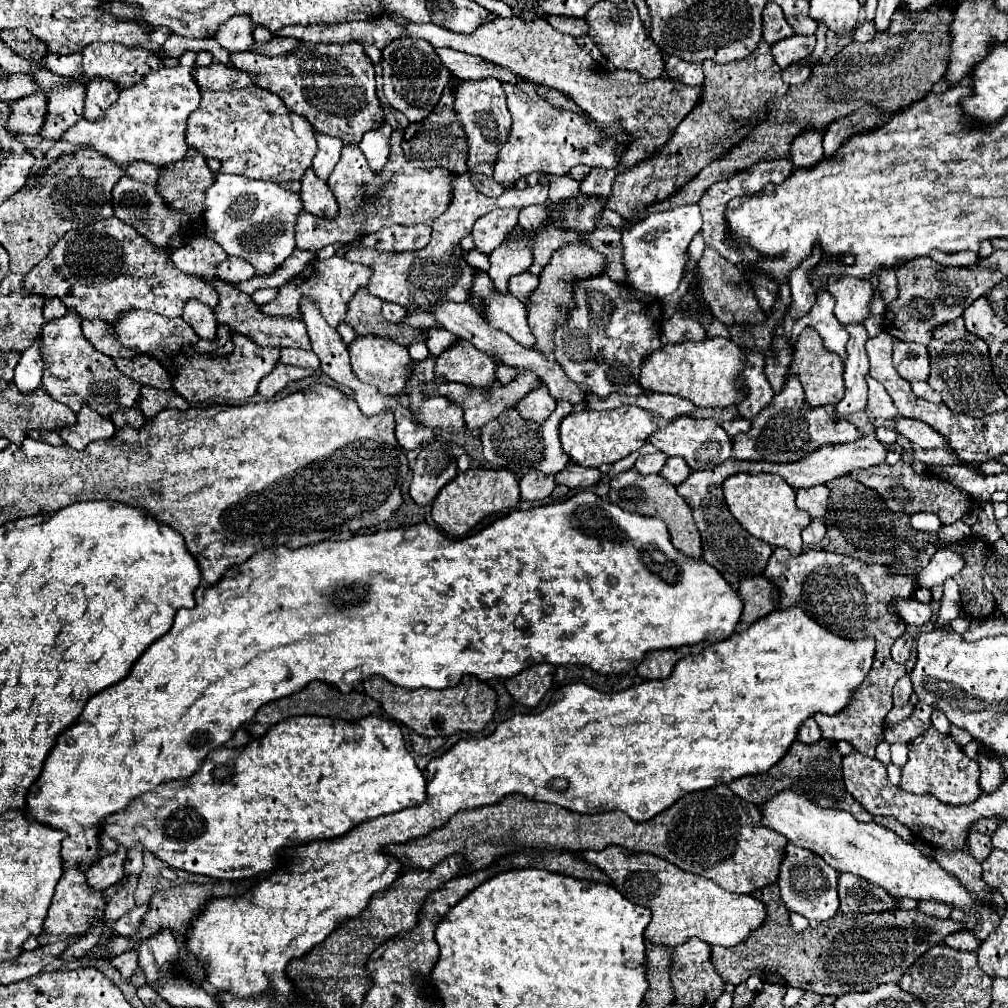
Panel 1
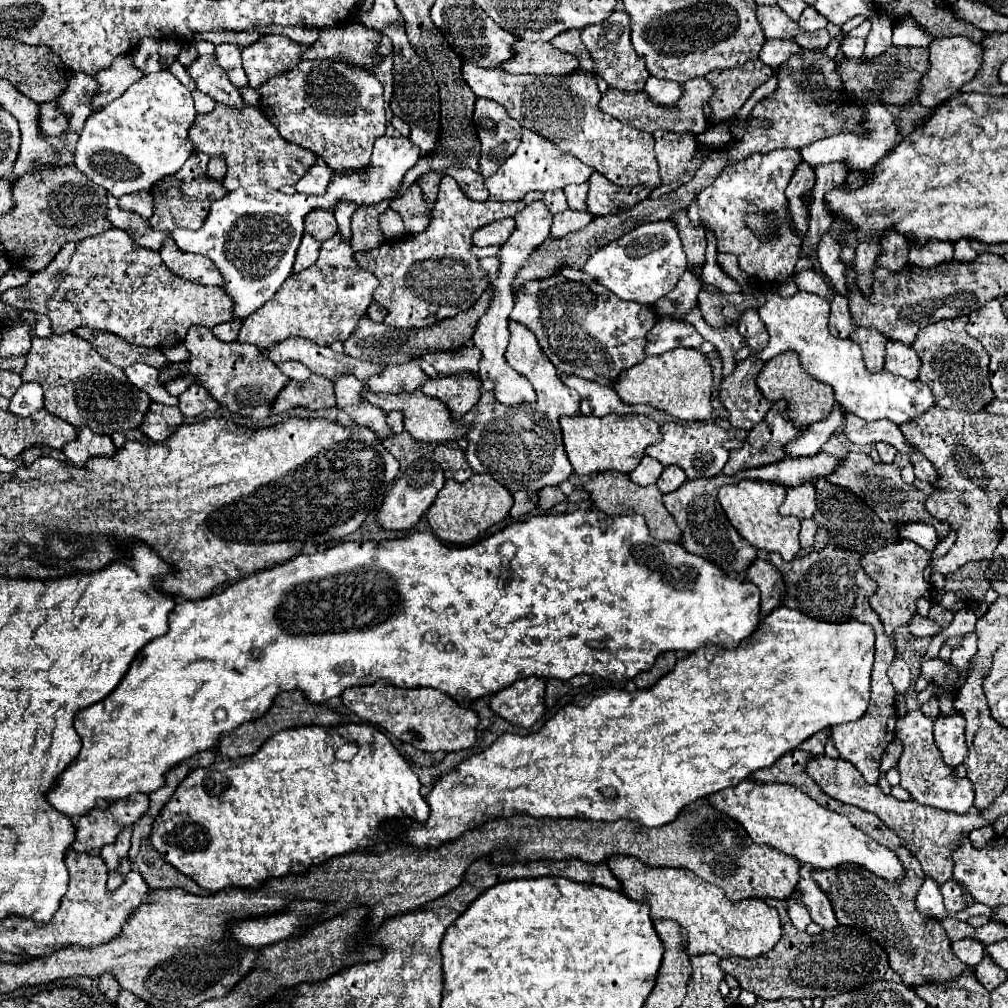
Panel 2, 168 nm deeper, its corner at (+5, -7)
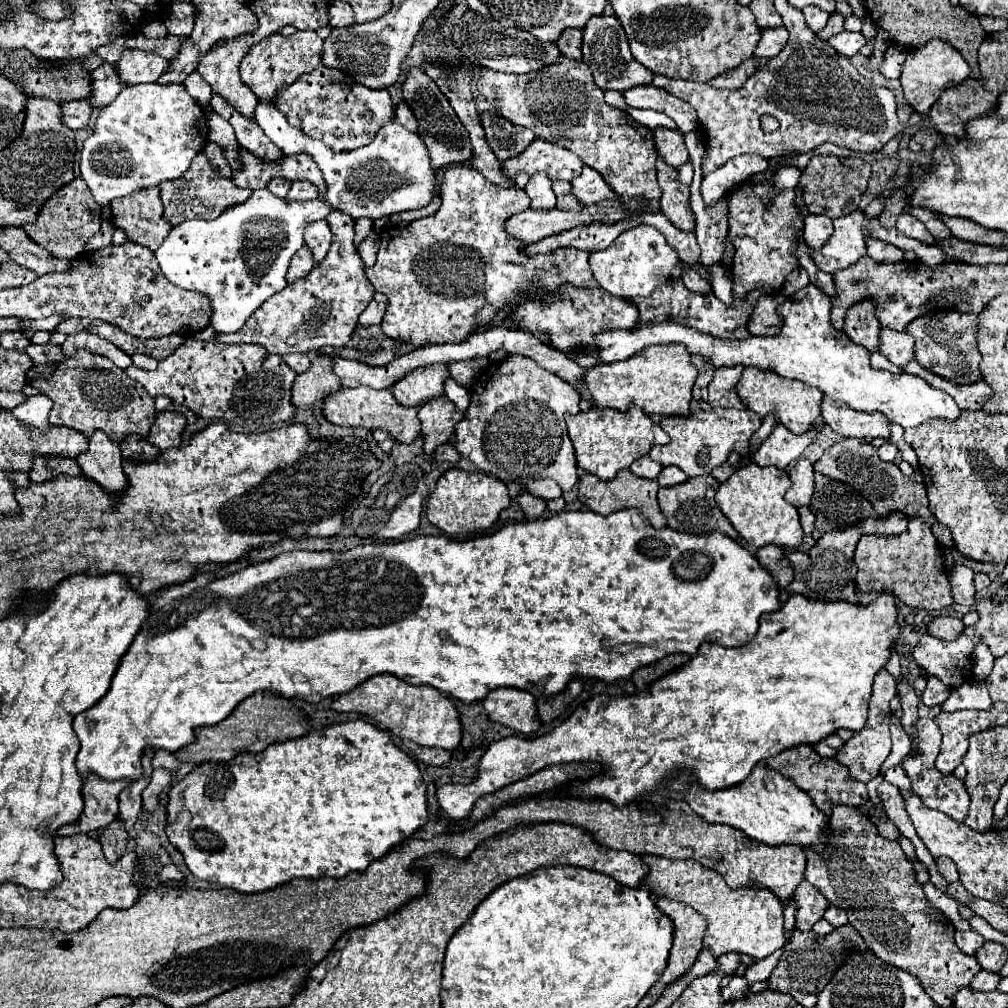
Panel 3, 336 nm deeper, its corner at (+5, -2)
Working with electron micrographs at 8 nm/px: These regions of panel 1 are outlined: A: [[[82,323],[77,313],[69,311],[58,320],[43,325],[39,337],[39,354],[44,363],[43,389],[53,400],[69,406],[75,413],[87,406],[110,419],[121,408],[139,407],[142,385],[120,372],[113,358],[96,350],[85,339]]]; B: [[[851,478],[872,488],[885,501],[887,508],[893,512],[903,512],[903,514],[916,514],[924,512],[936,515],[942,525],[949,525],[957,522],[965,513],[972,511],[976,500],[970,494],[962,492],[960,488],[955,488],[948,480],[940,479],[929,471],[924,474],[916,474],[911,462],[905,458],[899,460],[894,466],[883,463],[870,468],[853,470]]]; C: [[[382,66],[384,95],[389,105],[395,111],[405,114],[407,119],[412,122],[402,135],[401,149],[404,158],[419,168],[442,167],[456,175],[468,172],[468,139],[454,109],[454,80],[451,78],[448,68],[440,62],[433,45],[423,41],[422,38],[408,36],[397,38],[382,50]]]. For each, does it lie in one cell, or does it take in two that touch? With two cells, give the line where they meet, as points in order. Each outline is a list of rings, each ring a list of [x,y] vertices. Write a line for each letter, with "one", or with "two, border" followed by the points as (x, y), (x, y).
A: one
B: one
C: two, border (451, 78), (442, 90), (432, 110), (420, 121), (412, 123)

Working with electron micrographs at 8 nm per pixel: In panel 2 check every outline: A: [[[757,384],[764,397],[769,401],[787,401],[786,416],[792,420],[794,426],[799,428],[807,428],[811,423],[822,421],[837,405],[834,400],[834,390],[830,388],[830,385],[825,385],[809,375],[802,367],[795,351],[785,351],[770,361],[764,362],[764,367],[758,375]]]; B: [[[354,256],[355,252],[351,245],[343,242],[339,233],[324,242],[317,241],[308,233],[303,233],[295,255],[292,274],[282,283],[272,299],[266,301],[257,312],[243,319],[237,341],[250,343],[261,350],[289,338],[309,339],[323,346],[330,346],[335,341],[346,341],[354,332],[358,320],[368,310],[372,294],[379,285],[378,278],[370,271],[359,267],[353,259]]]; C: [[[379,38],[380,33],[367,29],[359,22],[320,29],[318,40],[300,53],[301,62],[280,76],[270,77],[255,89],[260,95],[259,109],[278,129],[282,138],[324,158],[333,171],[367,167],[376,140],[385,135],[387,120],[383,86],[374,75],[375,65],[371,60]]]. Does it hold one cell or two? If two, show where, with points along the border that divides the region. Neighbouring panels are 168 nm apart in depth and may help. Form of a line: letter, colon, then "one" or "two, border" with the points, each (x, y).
A: one
B: two, border (321, 242), (318, 249), (318, 258), (301, 271), (293, 272)
C: two, border (301, 60), (331, 58), (361, 65), (372, 70)

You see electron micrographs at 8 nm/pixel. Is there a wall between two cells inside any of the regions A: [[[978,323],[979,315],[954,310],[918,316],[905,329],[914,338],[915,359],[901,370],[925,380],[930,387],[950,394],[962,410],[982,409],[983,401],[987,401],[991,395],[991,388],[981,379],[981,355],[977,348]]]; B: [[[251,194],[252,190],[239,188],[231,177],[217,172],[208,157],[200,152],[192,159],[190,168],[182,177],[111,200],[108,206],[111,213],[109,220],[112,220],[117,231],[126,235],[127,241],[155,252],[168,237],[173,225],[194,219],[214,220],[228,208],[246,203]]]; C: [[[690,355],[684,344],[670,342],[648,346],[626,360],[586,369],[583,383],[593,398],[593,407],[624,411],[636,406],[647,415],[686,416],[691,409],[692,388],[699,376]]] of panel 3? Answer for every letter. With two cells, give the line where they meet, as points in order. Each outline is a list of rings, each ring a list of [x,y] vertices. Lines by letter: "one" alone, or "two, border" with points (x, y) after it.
A: two, border (914, 359), (923, 367), (945, 379), (960, 384), (971, 383), (981, 379)
B: two, border (159, 186), (163, 205), (162, 215), (172, 225)
C: one

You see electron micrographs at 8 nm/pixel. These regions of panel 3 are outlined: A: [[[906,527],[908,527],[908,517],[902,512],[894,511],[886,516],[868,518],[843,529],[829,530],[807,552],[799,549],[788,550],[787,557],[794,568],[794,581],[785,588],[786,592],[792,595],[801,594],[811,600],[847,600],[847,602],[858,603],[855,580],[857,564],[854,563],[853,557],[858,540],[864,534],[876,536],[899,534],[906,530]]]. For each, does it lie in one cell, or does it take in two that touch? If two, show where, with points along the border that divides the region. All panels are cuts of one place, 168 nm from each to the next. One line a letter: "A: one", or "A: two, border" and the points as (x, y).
A: one

